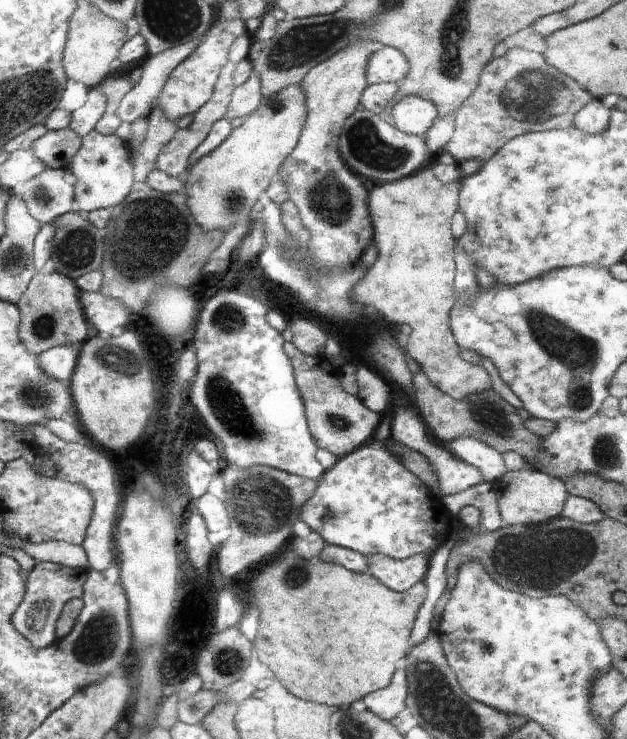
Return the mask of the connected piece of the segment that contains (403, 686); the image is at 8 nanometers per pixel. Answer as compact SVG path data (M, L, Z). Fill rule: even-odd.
M398 668L388 688L374 692L364 698L364 704L358 704L362 710L366 710L381 720L390 721L404 708L407 698L407 677L404 668Z

